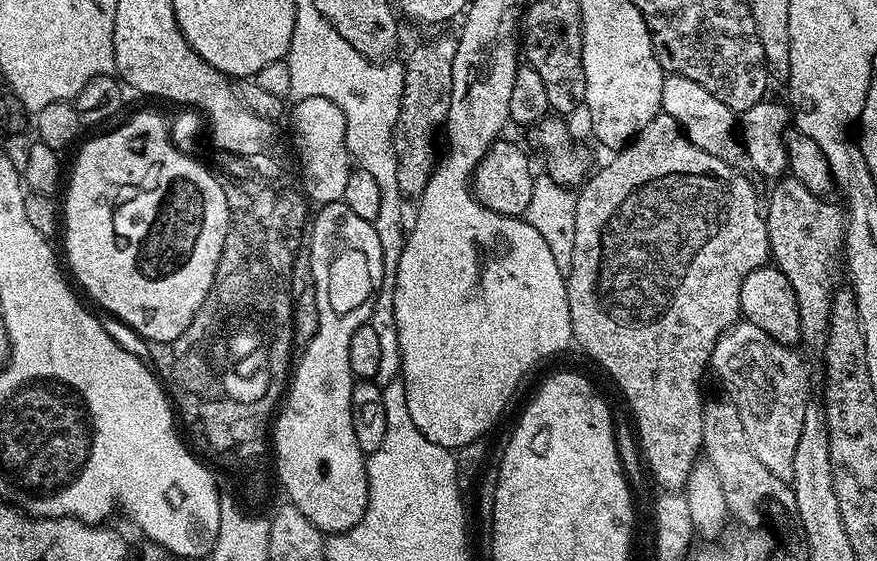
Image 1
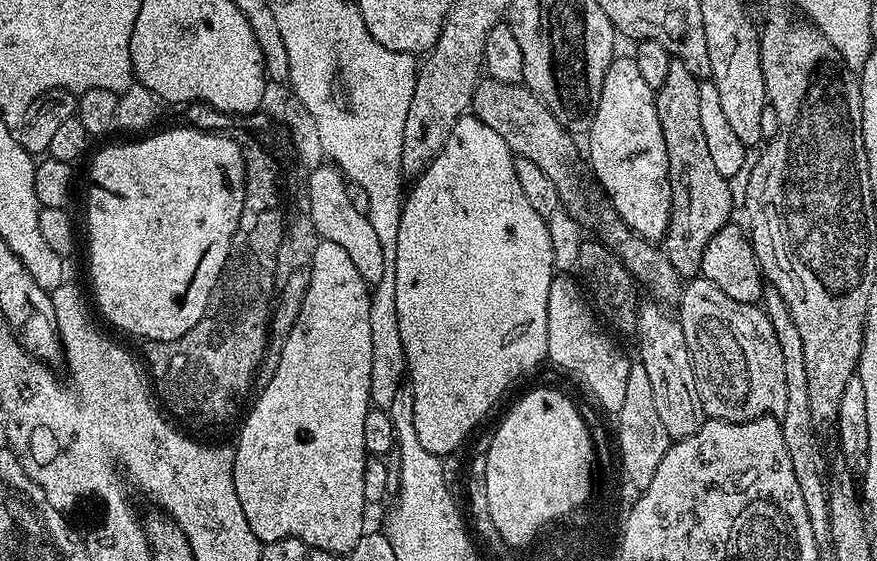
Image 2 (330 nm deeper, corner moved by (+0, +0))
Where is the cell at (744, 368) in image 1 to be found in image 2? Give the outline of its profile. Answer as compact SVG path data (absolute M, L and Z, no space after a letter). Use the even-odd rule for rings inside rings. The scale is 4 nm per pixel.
M692 278L683 285L678 310L678 319L694 370L694 382L698 386L707 419L741 424L786 410L786 377L782 371L782 350L778 350L774 326L770 326L770 318L764 313L763 307L734 302L734 298L722 294L722 290L718 290L718 286L708 280Z

